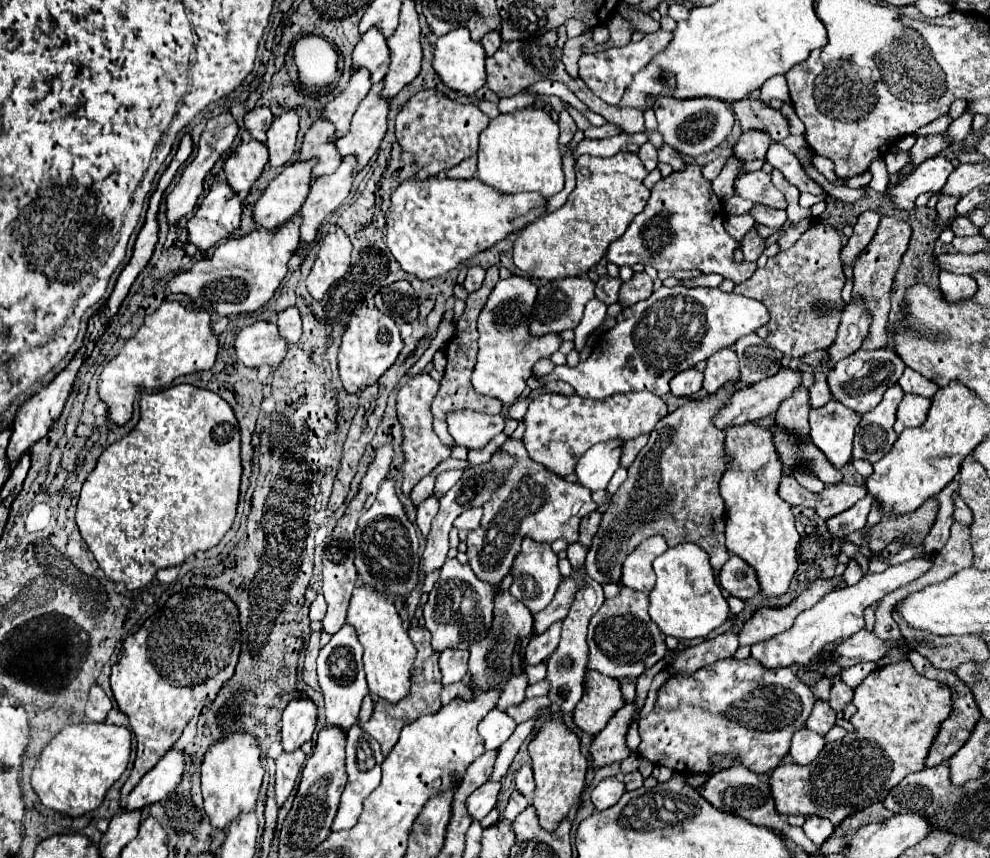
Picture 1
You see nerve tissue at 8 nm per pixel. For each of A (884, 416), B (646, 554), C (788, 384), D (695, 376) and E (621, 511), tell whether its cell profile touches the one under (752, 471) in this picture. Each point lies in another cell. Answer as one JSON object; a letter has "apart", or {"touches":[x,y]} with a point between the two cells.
{"A":"apart","B":"apart","C":{"touches":[740,424]},"D":"apart","E":{"touches":[721,493]}}

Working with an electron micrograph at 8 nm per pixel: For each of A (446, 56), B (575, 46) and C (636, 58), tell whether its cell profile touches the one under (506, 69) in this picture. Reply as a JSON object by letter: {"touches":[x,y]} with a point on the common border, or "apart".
{"A":{"touches":[485,70]},"B":{"touches":[565,67]},"C":{"touches":[595,94]}}

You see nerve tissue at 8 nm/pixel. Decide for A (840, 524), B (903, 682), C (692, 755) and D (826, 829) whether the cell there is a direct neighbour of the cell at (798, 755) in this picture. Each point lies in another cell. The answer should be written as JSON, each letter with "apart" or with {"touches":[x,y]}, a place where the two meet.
{"A":"apart","B":{"touches":[813,759]},"C":{"touches":[790,739]},"D":"apart"}

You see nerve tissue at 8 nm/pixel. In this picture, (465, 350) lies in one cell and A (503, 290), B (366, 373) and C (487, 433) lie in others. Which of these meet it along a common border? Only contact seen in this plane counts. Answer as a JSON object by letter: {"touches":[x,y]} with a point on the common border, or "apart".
{"A":{"touches":[477,351]},"B":"apart","C":{"touches":[471,410]}}

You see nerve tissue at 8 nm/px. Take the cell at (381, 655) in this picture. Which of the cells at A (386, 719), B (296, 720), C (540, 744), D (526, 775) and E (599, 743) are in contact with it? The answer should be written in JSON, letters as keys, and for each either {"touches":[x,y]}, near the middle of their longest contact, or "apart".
{"A":{"touches":[410,673]},"B":"apart","C":"apart","D":"apart","E":"apart"}

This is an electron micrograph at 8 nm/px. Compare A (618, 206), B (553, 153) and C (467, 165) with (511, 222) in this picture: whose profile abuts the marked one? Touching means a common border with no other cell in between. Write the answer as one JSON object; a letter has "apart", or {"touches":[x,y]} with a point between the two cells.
{"A":{"touches":[531,223]},"B":{"touches":[510,193]},"C":{"touches":[460,178]}}

